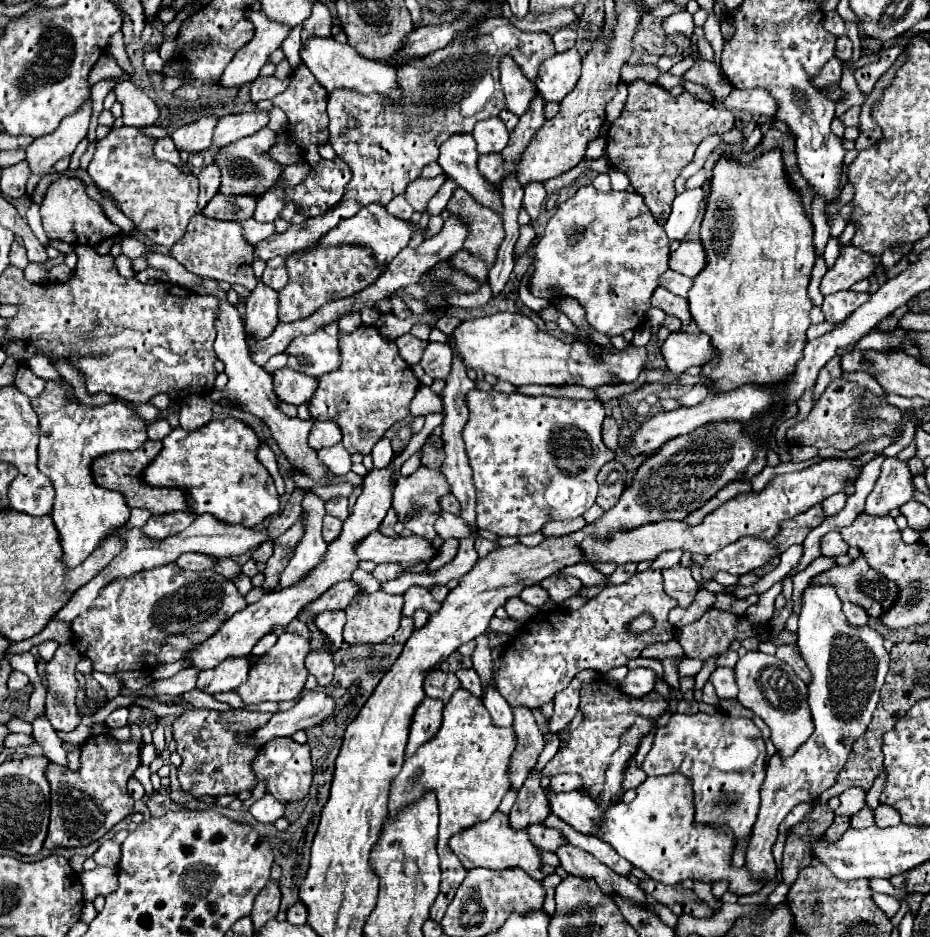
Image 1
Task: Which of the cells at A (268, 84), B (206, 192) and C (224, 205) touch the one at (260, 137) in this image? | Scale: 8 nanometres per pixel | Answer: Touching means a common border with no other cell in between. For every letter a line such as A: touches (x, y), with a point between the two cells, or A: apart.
A: apart
B: touches (220, 173)
C: touches (238, 194)

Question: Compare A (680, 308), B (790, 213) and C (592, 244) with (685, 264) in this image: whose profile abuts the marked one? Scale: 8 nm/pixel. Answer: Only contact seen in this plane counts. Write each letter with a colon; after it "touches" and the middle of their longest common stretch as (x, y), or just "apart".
A: apart
B: touches (704, 258)
C: touches (667, 260)

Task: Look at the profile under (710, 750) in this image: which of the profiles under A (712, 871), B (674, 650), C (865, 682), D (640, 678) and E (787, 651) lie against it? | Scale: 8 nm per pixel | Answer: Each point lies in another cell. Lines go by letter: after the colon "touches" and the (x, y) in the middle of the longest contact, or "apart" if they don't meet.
A: touches (693, 804)
B: apart
C: touches (760, 802)
D: apart
E: apart

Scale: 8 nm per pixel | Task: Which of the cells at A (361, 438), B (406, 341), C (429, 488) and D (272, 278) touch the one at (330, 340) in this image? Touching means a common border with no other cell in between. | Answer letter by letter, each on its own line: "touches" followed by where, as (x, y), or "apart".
A: touches (340, 358)
B: apart
C: apart
D: apart

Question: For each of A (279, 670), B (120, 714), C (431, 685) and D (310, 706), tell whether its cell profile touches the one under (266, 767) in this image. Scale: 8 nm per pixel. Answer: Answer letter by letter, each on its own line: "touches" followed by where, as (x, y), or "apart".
A: apart
B: apart
C: apart
D: touches (276, 737)

